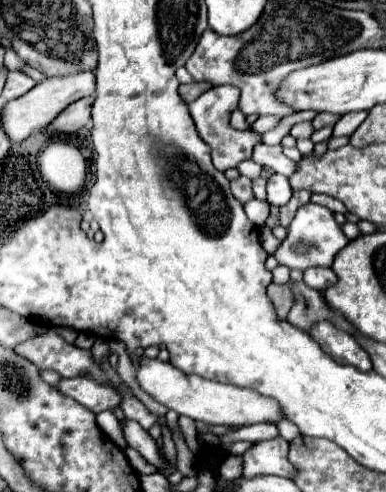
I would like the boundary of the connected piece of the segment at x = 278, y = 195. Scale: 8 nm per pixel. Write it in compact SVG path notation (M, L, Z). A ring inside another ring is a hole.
M272 174L266 186L266 200L272 206L284 206L292 198L292 188L288 178L282 174Z

